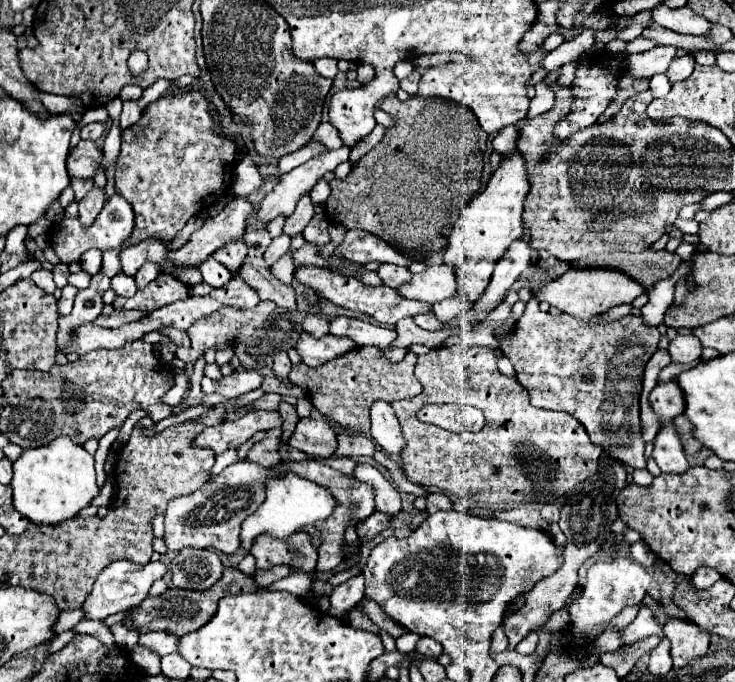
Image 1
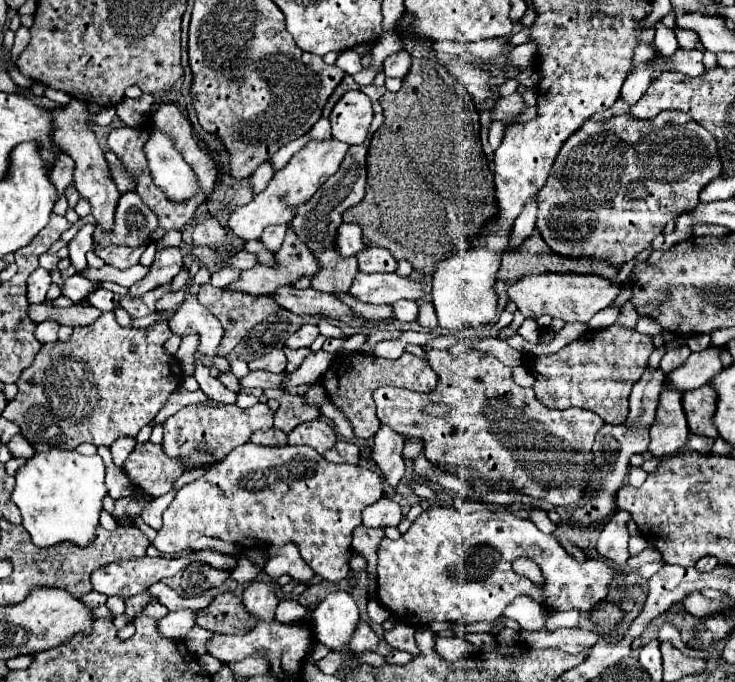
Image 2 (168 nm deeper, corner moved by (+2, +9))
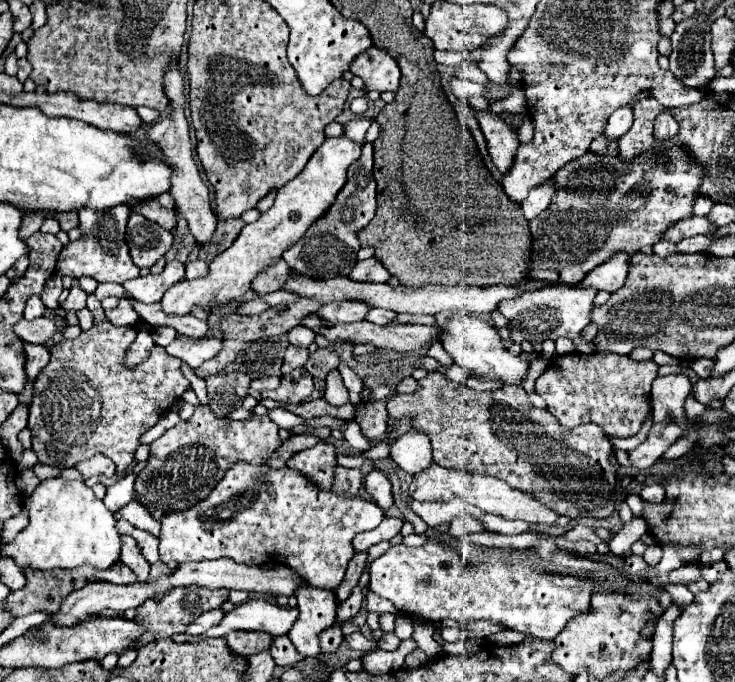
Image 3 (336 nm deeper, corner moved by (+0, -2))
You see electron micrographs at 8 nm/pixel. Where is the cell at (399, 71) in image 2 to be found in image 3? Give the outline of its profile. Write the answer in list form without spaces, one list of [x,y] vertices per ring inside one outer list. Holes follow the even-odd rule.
[[[370,46],[362,52],[352,64],[350,72],[360,76],[370,90],[378,92],[396,92],[400,88],[400,68],[398,62],[388,56],[386,50]]]

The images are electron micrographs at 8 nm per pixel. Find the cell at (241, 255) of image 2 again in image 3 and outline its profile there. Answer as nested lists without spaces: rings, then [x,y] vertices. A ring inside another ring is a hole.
[[[278,258],[274,264],[266,266],[260,274],[254,276],[252,280],[252,290],[254,292],[274,292],[280,290],[284,280],[288,280],[290,275],[289,267],[283,258]]]

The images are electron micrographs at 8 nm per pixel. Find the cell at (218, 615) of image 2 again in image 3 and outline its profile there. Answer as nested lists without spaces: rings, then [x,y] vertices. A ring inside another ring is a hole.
[[[232,630],[224,636],[230,652],[236,656],[252,656],[270,648],[274,636],[268,632],[248,632],[248,630]]]

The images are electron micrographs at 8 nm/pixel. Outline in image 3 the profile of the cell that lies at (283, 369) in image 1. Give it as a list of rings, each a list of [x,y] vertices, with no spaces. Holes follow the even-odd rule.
[[[264,376],[260,380],[252,380],[250,388],[260,392],[260,390],[274,390],[280,384],[280,376]]]

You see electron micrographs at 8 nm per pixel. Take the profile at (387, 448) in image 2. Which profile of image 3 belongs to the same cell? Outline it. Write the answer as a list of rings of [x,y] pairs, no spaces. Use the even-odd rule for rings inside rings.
[[[372,470],[364,480],[364,488],[370,494],[370,498],[376,500],[376,504],[382,510],[388,510],[392,506],[392,502],[394,502],[392,500],[392,484],[390,484],[390,478],[384,472]]]

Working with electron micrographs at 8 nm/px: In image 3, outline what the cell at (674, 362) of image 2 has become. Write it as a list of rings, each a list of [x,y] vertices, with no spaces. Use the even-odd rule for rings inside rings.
[[[668,374],[668,376],[658,376],[652,382],[652,398],[654,398],[654,426],[646,438],[646,442],[634,450],[630,450],[630,460],[634,468],[650,468],[654,466],[662,454],[678,440],[684,436],[684,432],[688,430],[688,420],[686,420],[686,410],[684,410],[684,402],[688,398],[692,390],[690,378],[684,374]]]

